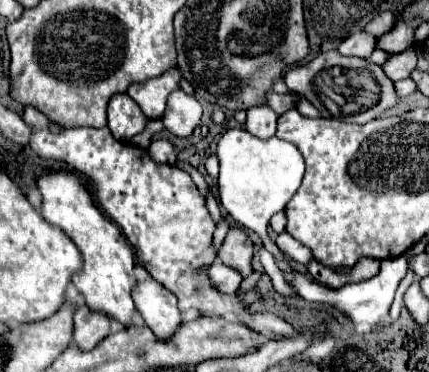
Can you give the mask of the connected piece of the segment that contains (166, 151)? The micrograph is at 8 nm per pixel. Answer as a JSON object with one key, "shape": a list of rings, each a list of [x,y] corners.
{"shape":[[[157,139],[149,145],[147,151],[149,151],[149,155],[153,157],[155,163],[161,163],[161,165],[175,165],[177,163],[177,151],[175,151],[171,141]]]}

